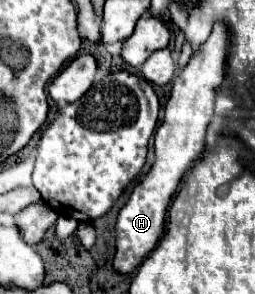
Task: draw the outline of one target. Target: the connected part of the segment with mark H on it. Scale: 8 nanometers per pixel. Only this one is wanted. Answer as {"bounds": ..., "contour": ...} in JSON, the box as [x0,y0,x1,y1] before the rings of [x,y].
{"bounds":[113,20,229,274],"contour":[[[221,20],[213,24],[213,32],[205,44],[191,56],[189,64],[175,78],[169,102],[165,106],[165,120],[155,134],[155,164],[151,172],[135,186],[127,204],[121,208],[115,228],[115,258],[113,266],[121,274],[133,272],[141,260],[157,246],[165,228],[165,210],[177,192],[183,174],[197,162],[205,150],[205,130],[213,116],[217,88],[225,78],[225,64],[229,54],[229,26]]]}

